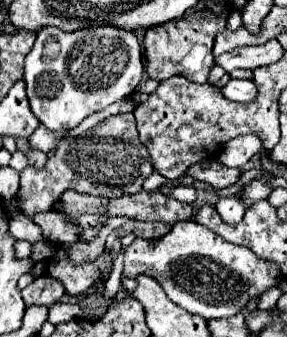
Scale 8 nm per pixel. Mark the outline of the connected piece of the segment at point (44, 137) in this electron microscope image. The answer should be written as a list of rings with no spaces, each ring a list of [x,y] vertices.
[[[39,127],[33,135],[31,135],[31,147],[33,149],[41,149],[43,153],[49,153],[53,147],[55,147],[55,143],[57,143],[57,139],[61,139],[61,137],[65,137],[67,135],[67,131],[49,131],[47,127]]]

